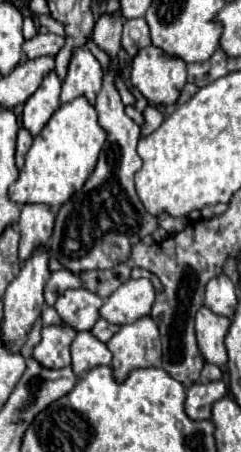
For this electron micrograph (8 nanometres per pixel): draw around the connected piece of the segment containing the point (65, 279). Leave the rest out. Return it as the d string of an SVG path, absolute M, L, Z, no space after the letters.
M57 270L51 274L51 278L45 284L45 302L49 306L53 306L59 294L63 294L69 288L81 288L81 286L83 286L83 282L79 276L71 274L69 270Z

